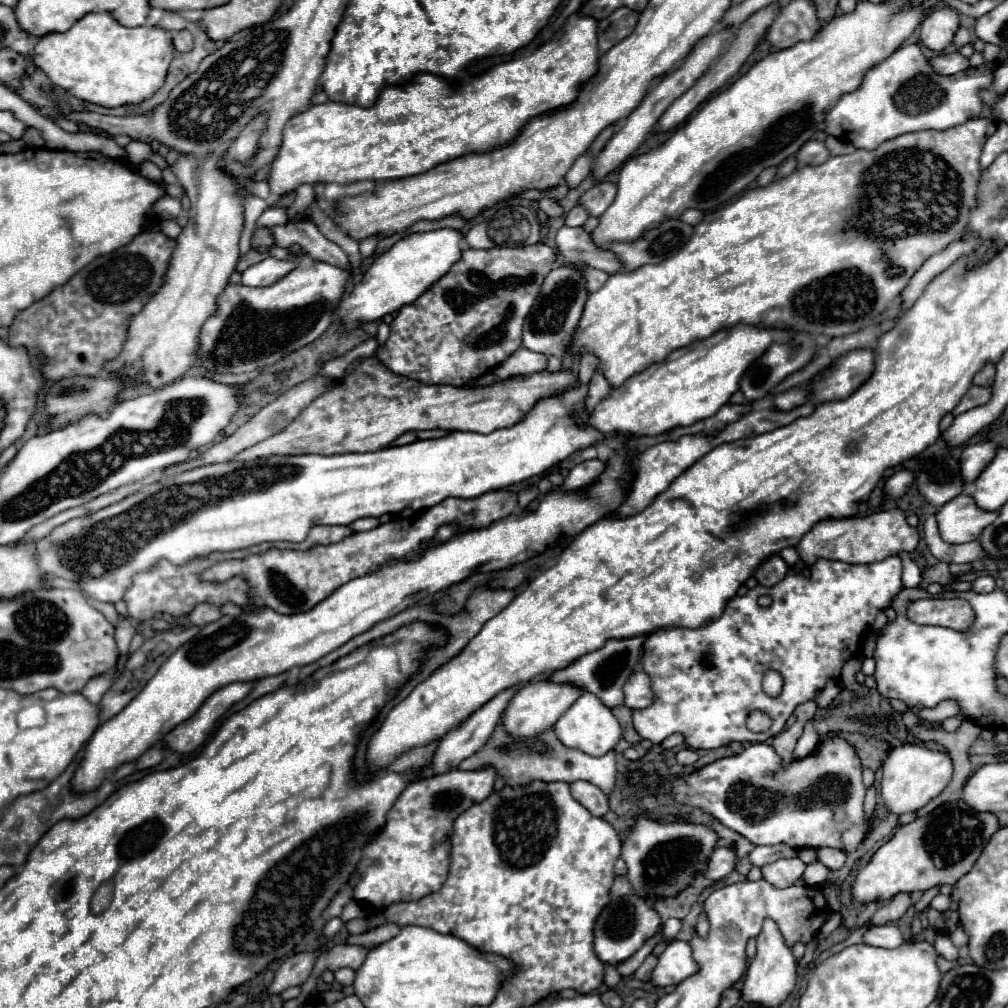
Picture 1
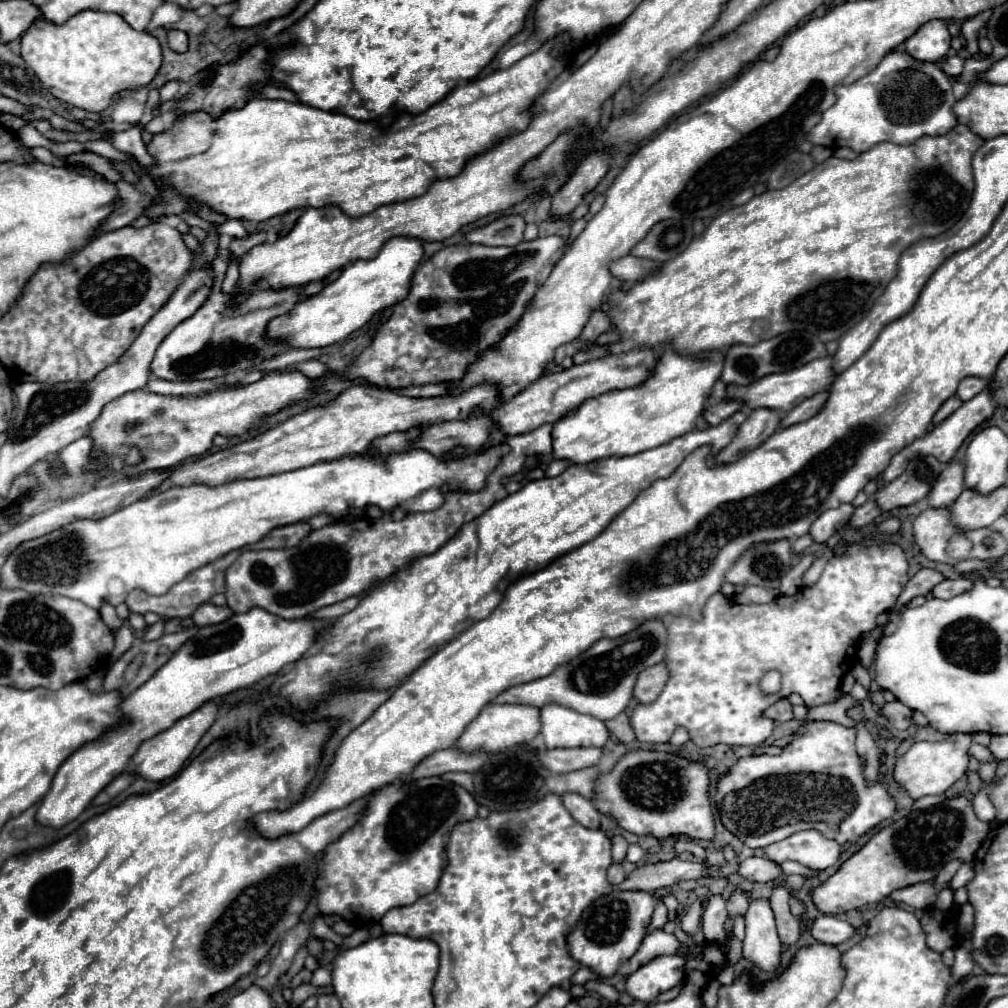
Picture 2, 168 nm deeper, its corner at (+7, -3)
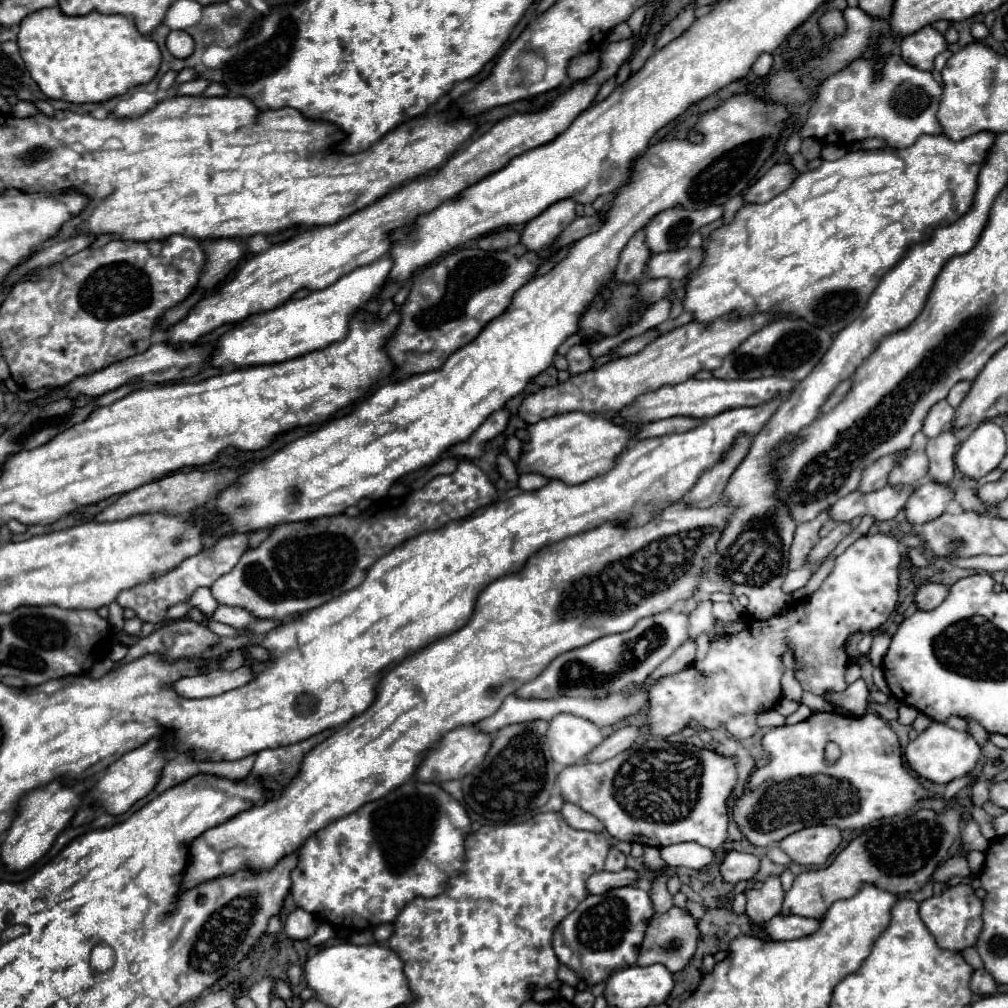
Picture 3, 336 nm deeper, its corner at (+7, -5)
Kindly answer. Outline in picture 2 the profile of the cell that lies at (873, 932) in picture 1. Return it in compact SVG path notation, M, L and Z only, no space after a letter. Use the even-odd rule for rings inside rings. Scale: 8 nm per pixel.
M820 915L810 923L810 935L828 945L840 945L846 943L854 935L854 927L848 921L842 921L832 915Z

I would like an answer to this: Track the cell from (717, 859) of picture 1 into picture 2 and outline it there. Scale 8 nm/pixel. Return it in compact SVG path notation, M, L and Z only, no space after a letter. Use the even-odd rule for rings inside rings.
M680 859L658 861L654 865L642 865L634 869L618 885L618 889L638 889L638 891L652 893L660 887L668 887L680 881L702 879L706 869L708 869L706 863L690 863L690 861L680 861Z

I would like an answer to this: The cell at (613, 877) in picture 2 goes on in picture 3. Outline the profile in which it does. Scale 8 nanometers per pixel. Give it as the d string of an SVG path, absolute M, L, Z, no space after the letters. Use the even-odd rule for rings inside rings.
M610 849L608 859L606 859L606 867L604 867L604 871L614 873L614 871L622 871L624 867L626 867L626 857L624 857L624 853L620 853L618 849Z

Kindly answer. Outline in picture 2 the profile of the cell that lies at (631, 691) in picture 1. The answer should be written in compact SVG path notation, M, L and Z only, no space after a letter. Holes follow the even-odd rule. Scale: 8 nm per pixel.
M658 663L658 665L644 669L638 675L638 681L636 681L636 687L634 687L636 701L638 703L652 703L660 695L668 677L670 677L670 673L668 673L666 663Z

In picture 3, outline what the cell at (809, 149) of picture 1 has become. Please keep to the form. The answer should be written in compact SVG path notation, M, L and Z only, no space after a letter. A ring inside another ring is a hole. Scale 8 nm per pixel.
M776 163L764 177L760 177L746 193L746 203L766 203L774 199L778 193L786 191L796 179L796 169L792 163Z

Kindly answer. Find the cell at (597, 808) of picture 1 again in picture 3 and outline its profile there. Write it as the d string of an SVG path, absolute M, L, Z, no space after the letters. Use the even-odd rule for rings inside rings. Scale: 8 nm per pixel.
M564 803L562 811L560 811L566 819L566 823L574 829L582 829L582 831L592 831L592 833L604 833L604 825L590 813L586 813L584 809L578 809L578 805L574 803Z

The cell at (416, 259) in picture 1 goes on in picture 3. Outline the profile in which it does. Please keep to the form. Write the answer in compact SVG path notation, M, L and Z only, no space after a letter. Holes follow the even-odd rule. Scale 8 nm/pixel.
M386 255L370 265L356 267L354 271L342 275L334 285L322 291L312 291L304 299L290 299L272 311L250 315L238 327L230 329L218 339L210 363L216 367L224 367L228 363L234 363L236 367L270 365L296 359L310 351L324 349L330 343L342 341L348 333L348 323L352 315L362 309L370 301L370 297L380 293L390 277L392 265L394 261Z

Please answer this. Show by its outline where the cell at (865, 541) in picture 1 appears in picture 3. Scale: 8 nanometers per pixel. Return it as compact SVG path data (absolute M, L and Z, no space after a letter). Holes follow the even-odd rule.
M886 485L884 489L872 493L850 493L842 497L828 513L828 521L852 521L856 517L874 515L878 521L894 519L898 511L906 505L912 487L892 487Z

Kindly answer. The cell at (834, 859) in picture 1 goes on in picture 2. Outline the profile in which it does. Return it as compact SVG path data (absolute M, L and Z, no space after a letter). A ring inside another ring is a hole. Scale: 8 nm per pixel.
M810 829L810 831L798 831L778 843L772 843L764 851L778 865L790 859L810 869L826 869L838 861L840 845L824 837L820 831Z

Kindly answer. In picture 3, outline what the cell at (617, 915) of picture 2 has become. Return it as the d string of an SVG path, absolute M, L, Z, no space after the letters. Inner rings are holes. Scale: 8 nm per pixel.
M632 885L612 889L604 895L590 895L556 927L556 943L552 943L556 947L556 957L584 983L602 983L610 973L636 963L642 937L652 915L654 907L650 895Z

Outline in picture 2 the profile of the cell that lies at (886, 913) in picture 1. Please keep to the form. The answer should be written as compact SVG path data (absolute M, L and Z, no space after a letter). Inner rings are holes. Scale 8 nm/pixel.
M924 881L924 883L916 883L916 885L894 891L890 895L890 899L924 911L924 909L930 909L934 905L936 895L938 895L938 889L936 889L934 881Z

